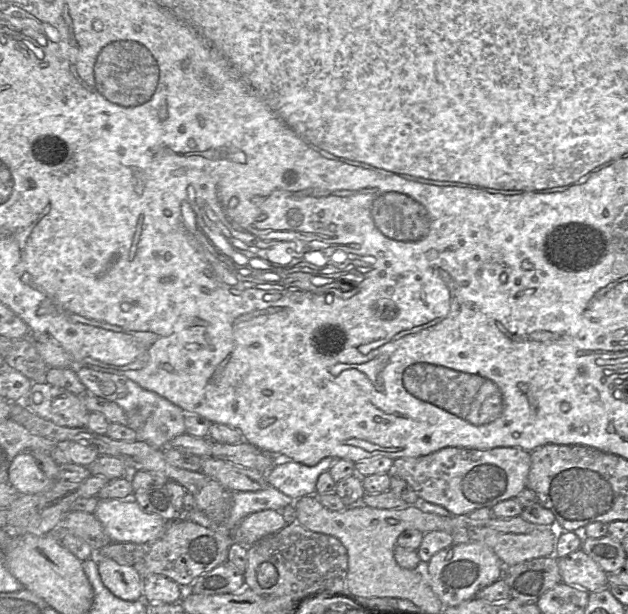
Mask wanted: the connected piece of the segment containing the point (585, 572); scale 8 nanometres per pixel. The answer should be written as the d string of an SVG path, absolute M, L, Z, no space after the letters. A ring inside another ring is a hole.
M578 549L557 558L561 582L595 592L608 587L608 574L585 552Z

